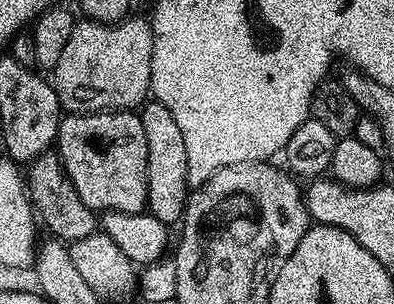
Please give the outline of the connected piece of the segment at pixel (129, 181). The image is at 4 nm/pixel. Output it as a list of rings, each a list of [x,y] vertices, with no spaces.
[[[137,111],[79,112],[63,115],[62,124],[58,127],[56,155],[61,160],[72,186],[76,186],[76,194],[80,194],[84,206],[93,208],[95,213],[141,212],[146,208],[148,138],[144,138],[142,117]]]

